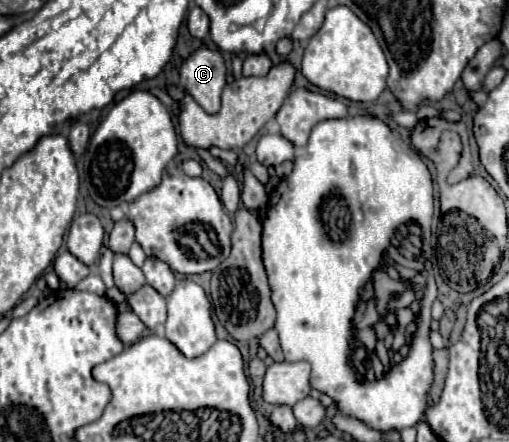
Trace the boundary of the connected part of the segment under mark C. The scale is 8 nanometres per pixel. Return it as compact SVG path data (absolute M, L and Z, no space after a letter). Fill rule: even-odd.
M207 46L197 48L181 66L181 86L203 106L203 110L215 114L219 110L219 96L225 86L225 62L221 52L209 50Z

